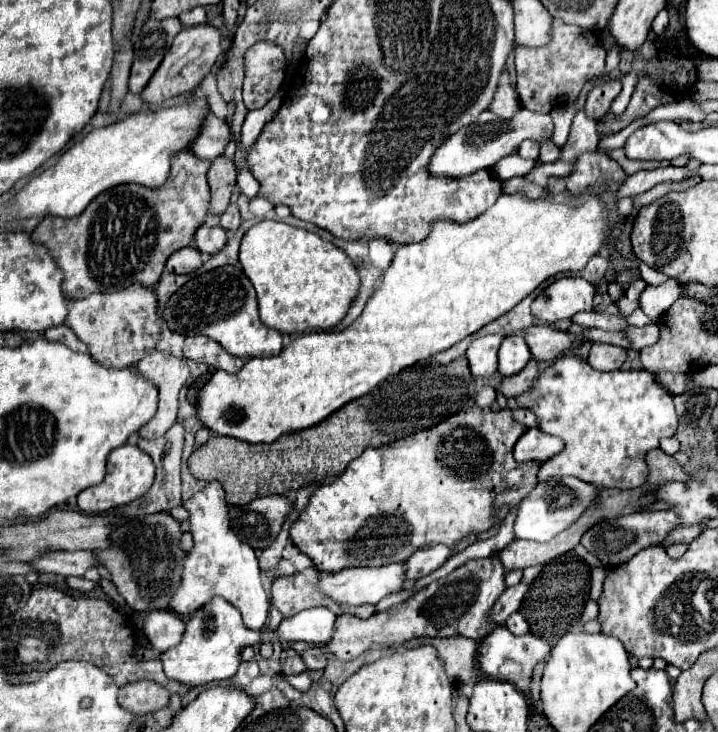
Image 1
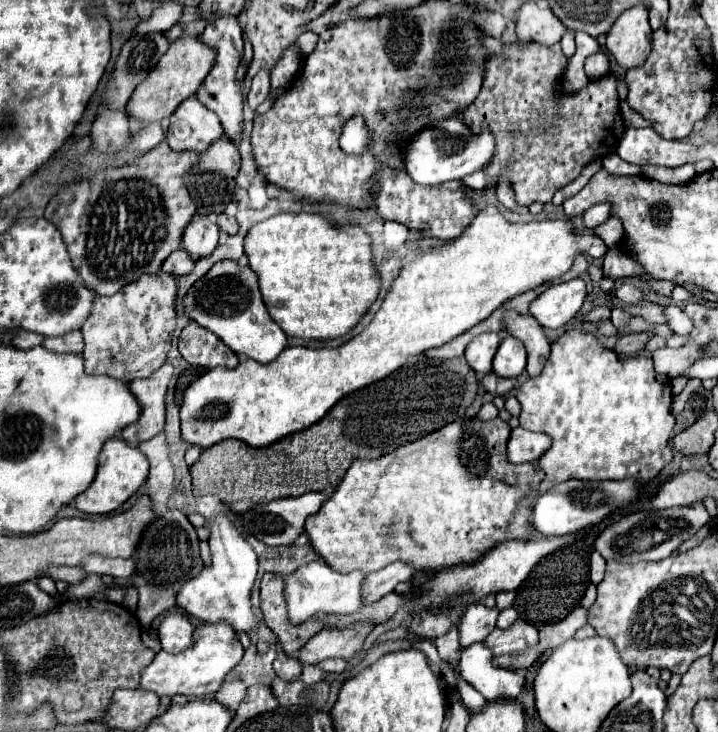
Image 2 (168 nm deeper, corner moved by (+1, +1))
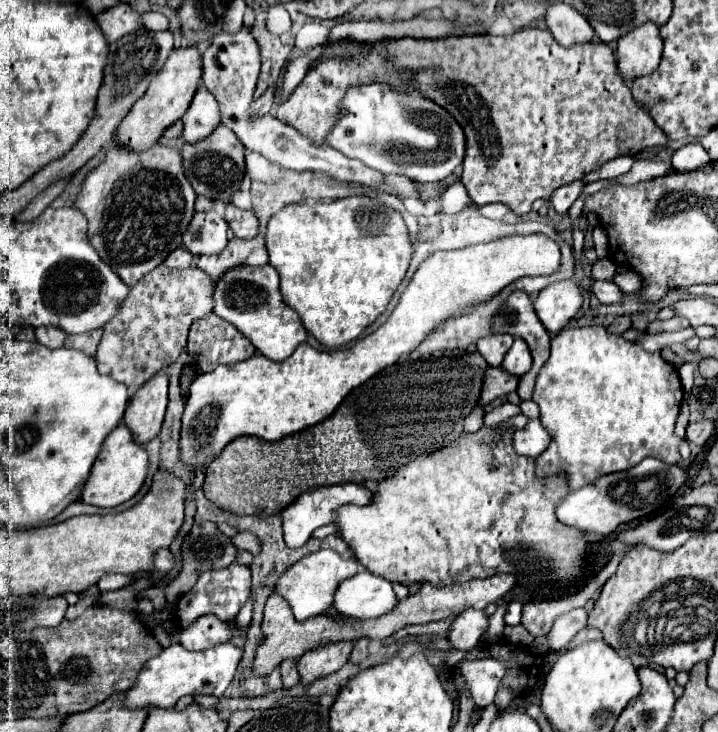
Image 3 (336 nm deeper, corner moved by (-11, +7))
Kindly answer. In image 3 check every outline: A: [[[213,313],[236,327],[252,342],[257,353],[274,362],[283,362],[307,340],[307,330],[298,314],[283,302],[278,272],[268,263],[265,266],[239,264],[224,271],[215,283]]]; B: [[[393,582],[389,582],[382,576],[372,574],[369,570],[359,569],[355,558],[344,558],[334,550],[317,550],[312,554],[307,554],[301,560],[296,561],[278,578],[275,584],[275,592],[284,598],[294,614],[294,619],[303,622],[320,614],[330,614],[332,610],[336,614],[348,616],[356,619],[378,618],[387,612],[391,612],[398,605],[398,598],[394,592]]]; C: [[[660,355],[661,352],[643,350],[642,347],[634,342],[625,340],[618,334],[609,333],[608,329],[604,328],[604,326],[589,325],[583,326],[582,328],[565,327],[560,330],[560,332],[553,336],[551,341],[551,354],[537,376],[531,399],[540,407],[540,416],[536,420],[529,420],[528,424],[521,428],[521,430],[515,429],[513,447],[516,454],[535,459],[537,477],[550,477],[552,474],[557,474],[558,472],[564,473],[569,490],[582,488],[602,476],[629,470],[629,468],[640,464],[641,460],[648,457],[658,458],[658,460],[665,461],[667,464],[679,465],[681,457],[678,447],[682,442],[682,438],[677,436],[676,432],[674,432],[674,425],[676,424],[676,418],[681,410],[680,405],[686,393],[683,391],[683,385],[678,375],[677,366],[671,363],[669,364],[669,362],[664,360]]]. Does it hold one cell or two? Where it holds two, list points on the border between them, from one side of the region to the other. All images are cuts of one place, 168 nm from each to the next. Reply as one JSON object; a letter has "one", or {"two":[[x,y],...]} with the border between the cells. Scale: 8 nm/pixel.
{"A":"one","B":{"two":[[359,569],[353,575],[348,576],[336,589],[333,609]]},"C":{"two":[[539,418],[540,423],[551,437],[551,440],[545,450],[534,458]]}}

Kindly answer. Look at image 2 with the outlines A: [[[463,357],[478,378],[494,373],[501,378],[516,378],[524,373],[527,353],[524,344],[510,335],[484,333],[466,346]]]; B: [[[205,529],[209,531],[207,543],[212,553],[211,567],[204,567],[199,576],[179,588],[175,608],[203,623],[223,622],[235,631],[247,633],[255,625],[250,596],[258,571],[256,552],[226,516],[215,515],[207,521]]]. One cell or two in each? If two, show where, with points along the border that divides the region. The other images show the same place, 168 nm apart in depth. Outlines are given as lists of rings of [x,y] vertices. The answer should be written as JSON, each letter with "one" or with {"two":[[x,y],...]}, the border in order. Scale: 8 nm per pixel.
{"A":{"two":[[502,336],[493,355],[492,372]]},"B":"one"}

